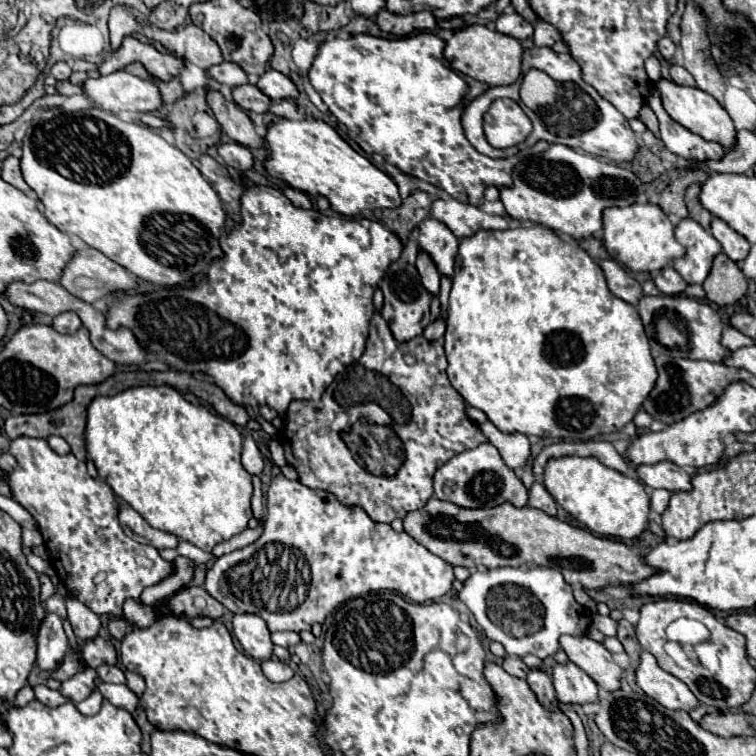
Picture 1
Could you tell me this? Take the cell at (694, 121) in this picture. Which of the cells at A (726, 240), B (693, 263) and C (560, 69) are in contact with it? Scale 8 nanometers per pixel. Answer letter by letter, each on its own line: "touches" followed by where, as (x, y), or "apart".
A: apart
B: apart
C: apart

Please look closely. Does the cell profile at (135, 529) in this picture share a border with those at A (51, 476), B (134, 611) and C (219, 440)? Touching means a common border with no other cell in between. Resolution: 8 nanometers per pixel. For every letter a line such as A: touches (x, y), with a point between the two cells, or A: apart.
A: touches (130, 536)
B: apart
C: touches (148, 522)

